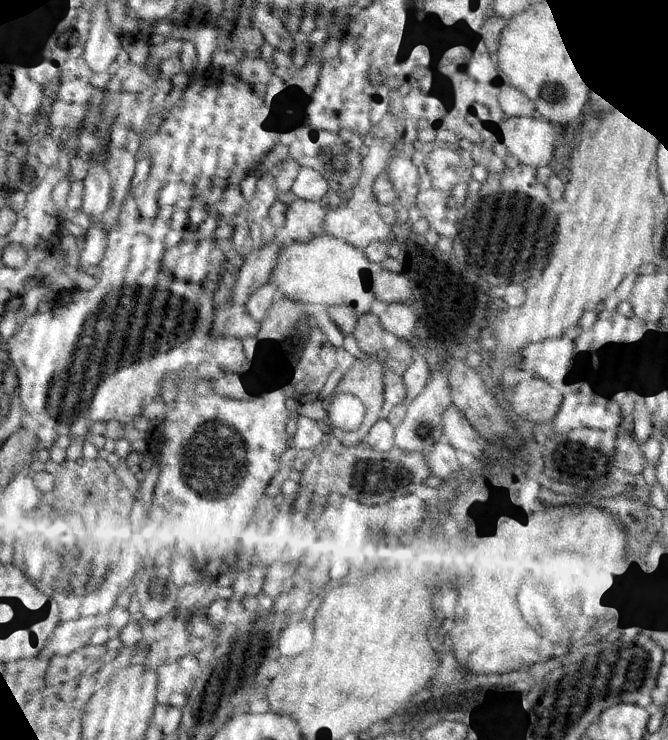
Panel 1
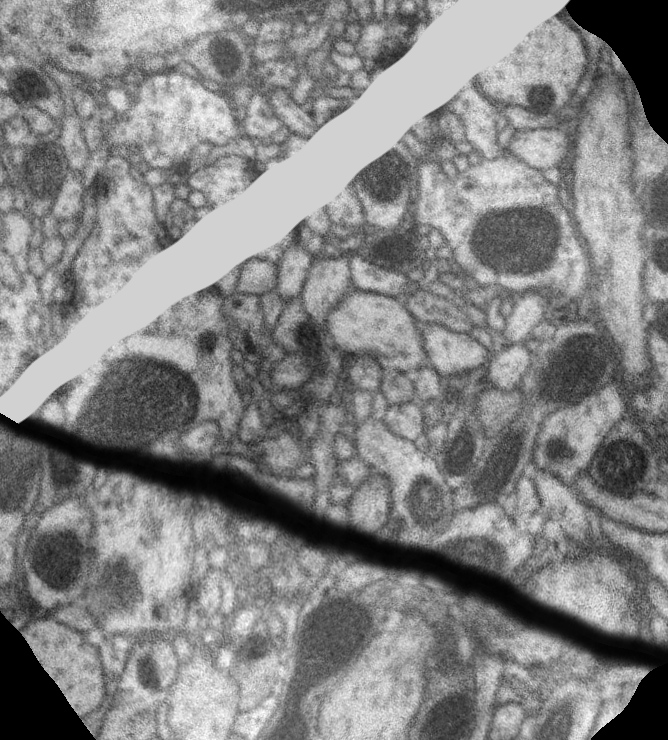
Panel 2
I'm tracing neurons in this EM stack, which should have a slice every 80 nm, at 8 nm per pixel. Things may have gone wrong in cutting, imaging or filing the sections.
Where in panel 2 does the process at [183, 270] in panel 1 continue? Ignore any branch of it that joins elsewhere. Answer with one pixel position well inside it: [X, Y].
[258, 276]

